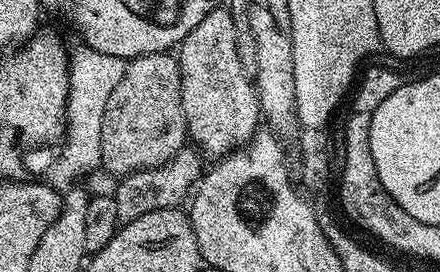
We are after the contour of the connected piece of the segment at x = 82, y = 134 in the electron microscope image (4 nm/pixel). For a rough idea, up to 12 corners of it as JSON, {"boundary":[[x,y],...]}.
{"boundary":[[87,46],[68,58],[66,139],[50,183],[101,167],[102,118],[126,61]]}

